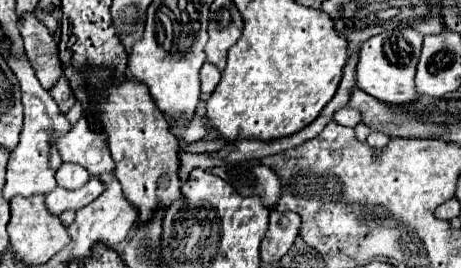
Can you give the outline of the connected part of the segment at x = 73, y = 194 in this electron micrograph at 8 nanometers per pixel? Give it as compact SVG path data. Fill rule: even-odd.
M91 177L85 187L75 189L75 191L67 191L67 189L55 189L45 197L45 205L53 215L61 215L67 209L81 209L85 205L89 205L91 201L95 201L101 193L105 191L105 185L97 179Z

